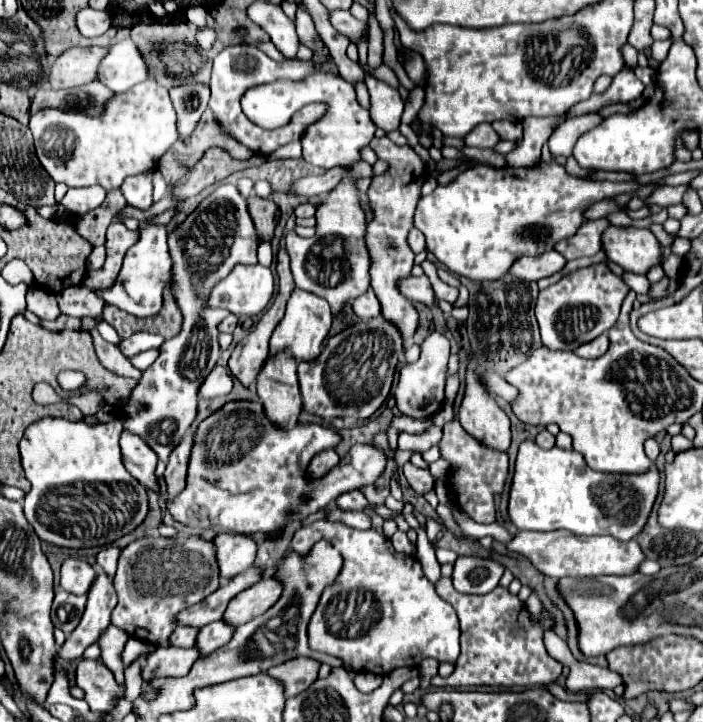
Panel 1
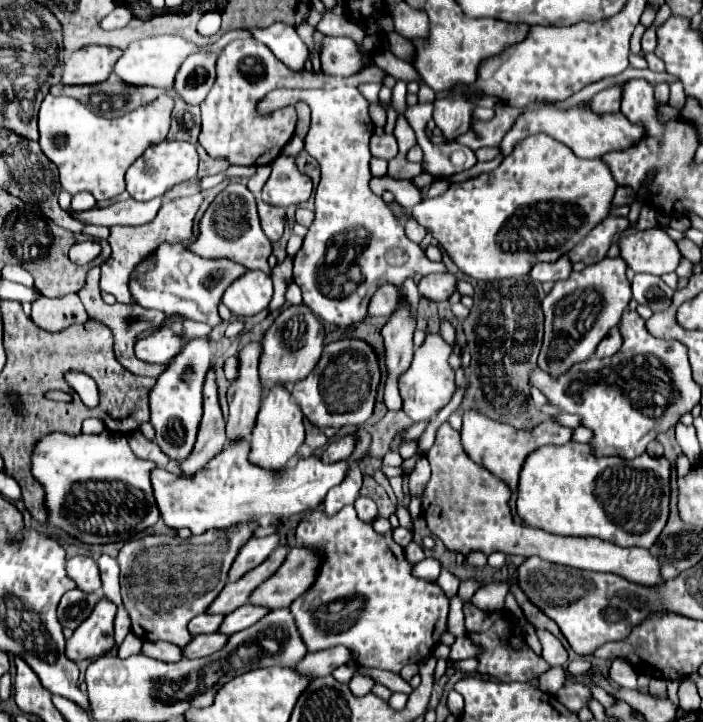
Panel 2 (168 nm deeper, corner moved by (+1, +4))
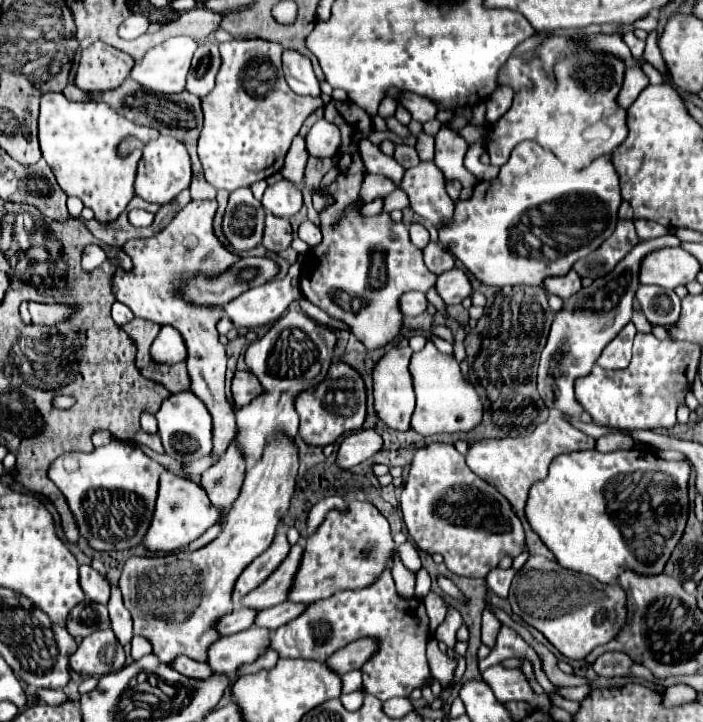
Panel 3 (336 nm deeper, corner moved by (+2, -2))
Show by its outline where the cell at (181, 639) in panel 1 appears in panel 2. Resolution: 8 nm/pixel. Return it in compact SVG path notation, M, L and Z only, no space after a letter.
M200 614L200 616L196 616L196 618L192 618L188 622L188 632L192 636L196 636L196 634L210 634L210 632L216 632L218 630L220 622L222 622L222 616L220 614L216 614L216 616Z

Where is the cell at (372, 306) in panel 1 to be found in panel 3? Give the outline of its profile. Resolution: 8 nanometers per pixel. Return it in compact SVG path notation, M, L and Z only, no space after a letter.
M407 292L407 296L403 296L401 300L401 308L403 308L403 316L419 316L427 310L429 300L423 292Z

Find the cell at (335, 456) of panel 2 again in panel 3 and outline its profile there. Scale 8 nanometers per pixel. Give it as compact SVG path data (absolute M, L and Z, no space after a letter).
M361 430L361 432L349 434L343 438L339 446L337 464L345 470L353 468L361 462L371 460L381 448L383 448L383 440L375 430Z

